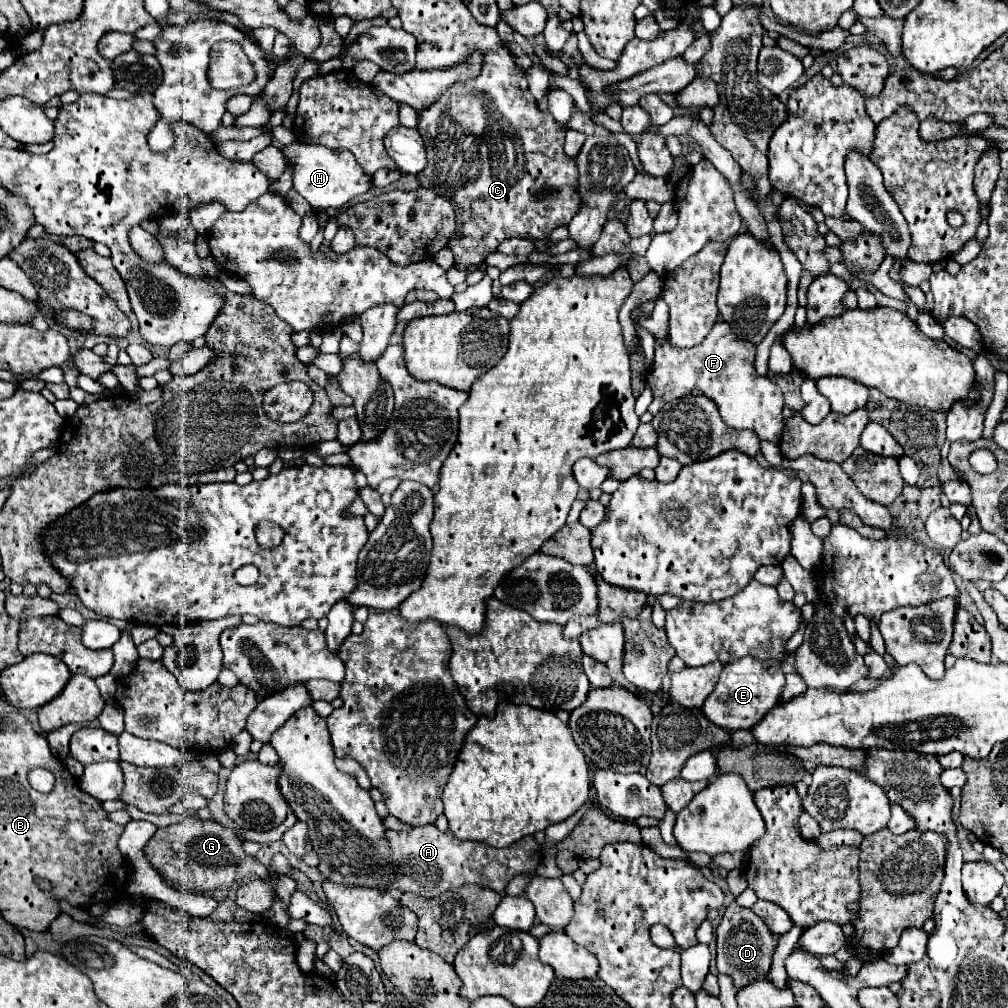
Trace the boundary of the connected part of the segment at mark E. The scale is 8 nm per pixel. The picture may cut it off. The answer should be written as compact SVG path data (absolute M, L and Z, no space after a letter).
M752 656L734 660L732 664L724 666L716 688L712 690L712 696L708 696L704 702L702 712L708 720L712 720L712 724L724 730L748 730L778 704L784 684L786 678L782 666L776 664L776 660L752 660Z

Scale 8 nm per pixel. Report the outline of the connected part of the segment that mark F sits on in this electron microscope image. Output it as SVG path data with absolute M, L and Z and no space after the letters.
M724 320L716 322L704 342L694 348L680 350L674 348L670 342L656 346L656 358L646 378L654 392L654 400L648 410L656 414L670 400L688 396L694 388L700 388L704 396L712 398L718 404L720 414L730 428L748 428L754 430L760 440L770 440L778 444L784 428L784 398L780 388L770 378L756 374L754 354L754 344L744 344L742 340L736 340L736 334L728 324L724 324Z

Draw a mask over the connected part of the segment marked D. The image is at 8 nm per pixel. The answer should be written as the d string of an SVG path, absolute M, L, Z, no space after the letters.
M732 902L724 916L722 922L716 928L716 940L718 940L718 956L716 956L716 968L720 974L726 974L732 978L734 988L744 988L744 984L752 984L756 980L766 980L770 982L770 964L772 956L778 948L778 938L768 932L768 926L756 916L752 910L738 906Z

